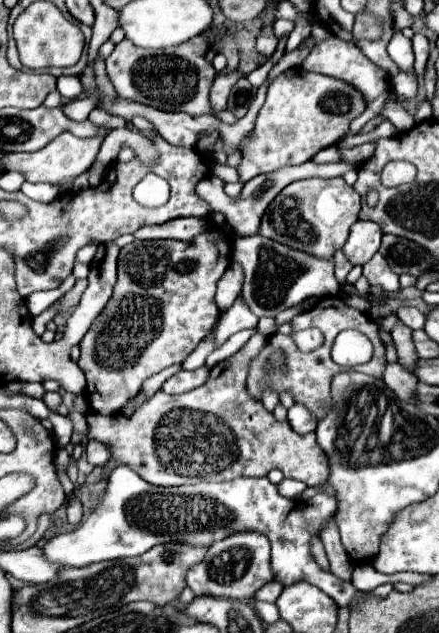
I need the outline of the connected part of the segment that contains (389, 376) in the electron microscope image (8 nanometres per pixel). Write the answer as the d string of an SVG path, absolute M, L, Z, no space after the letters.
M387 363L383 371L383 381L395 395L403 401L411 401L415 393L415 375L405 371L399 363Z

